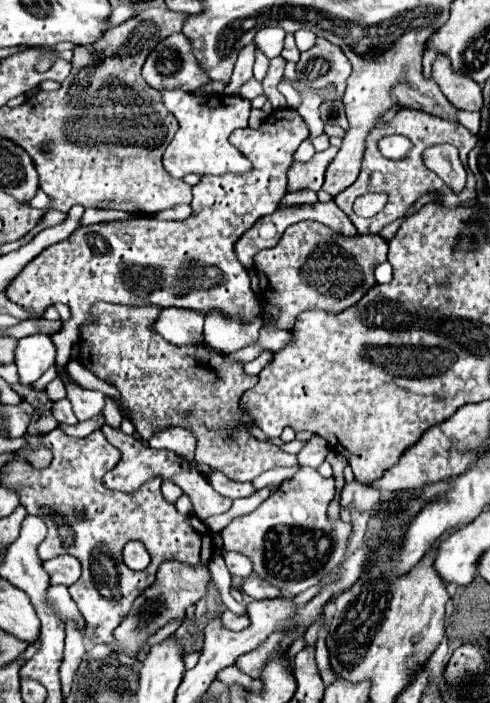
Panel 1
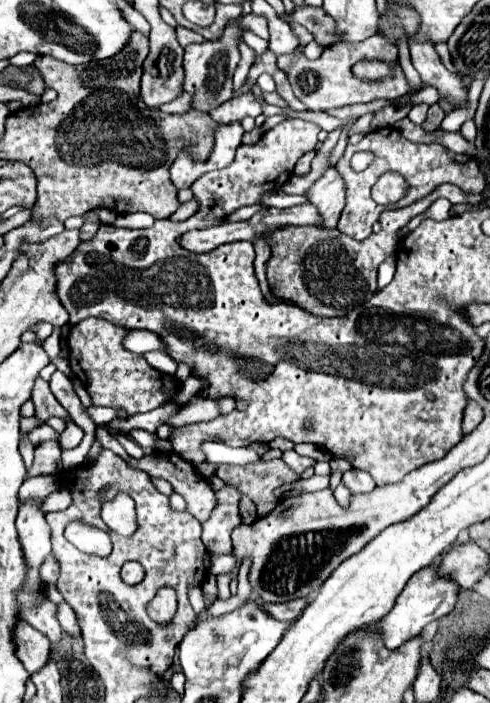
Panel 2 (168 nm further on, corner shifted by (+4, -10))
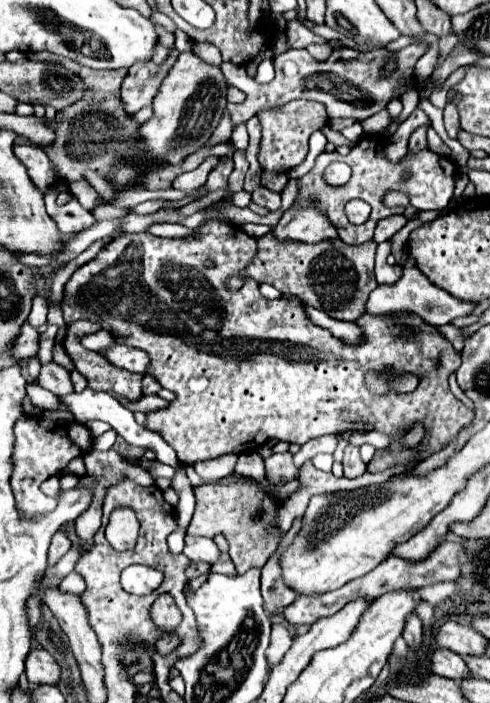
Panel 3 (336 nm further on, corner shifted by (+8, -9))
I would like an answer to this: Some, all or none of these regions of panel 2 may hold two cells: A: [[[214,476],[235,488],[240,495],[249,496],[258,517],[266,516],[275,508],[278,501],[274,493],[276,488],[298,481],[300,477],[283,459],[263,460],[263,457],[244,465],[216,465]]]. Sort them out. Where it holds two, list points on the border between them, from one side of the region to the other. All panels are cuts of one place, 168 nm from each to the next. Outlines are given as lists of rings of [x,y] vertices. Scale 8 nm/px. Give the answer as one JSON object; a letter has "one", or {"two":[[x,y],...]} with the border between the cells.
{"A":"one"}

